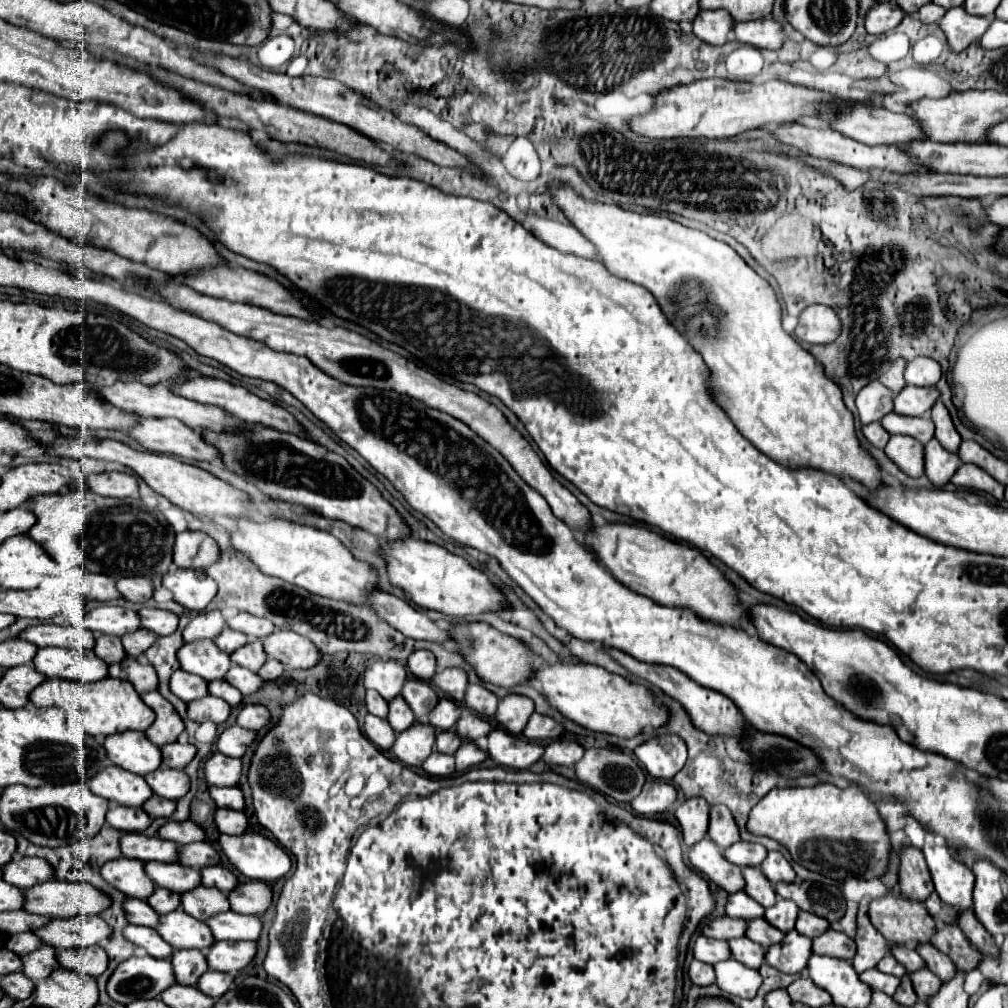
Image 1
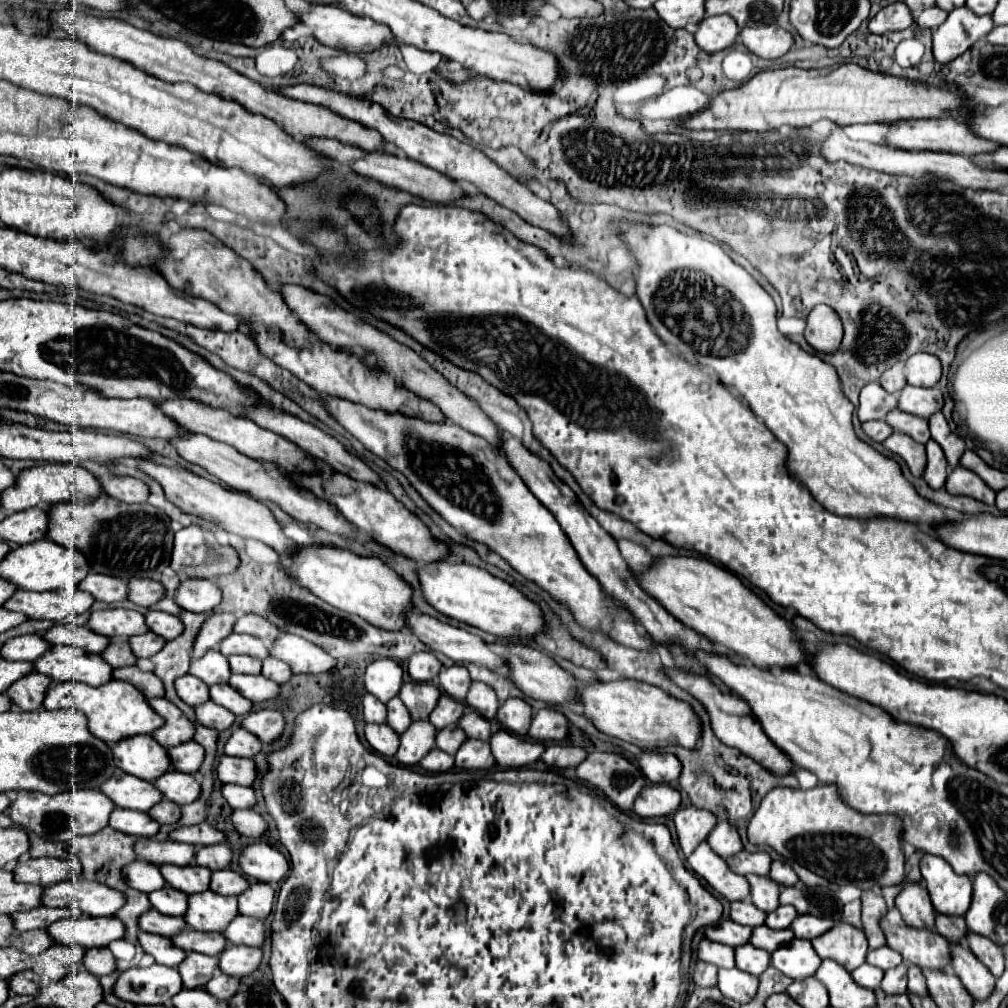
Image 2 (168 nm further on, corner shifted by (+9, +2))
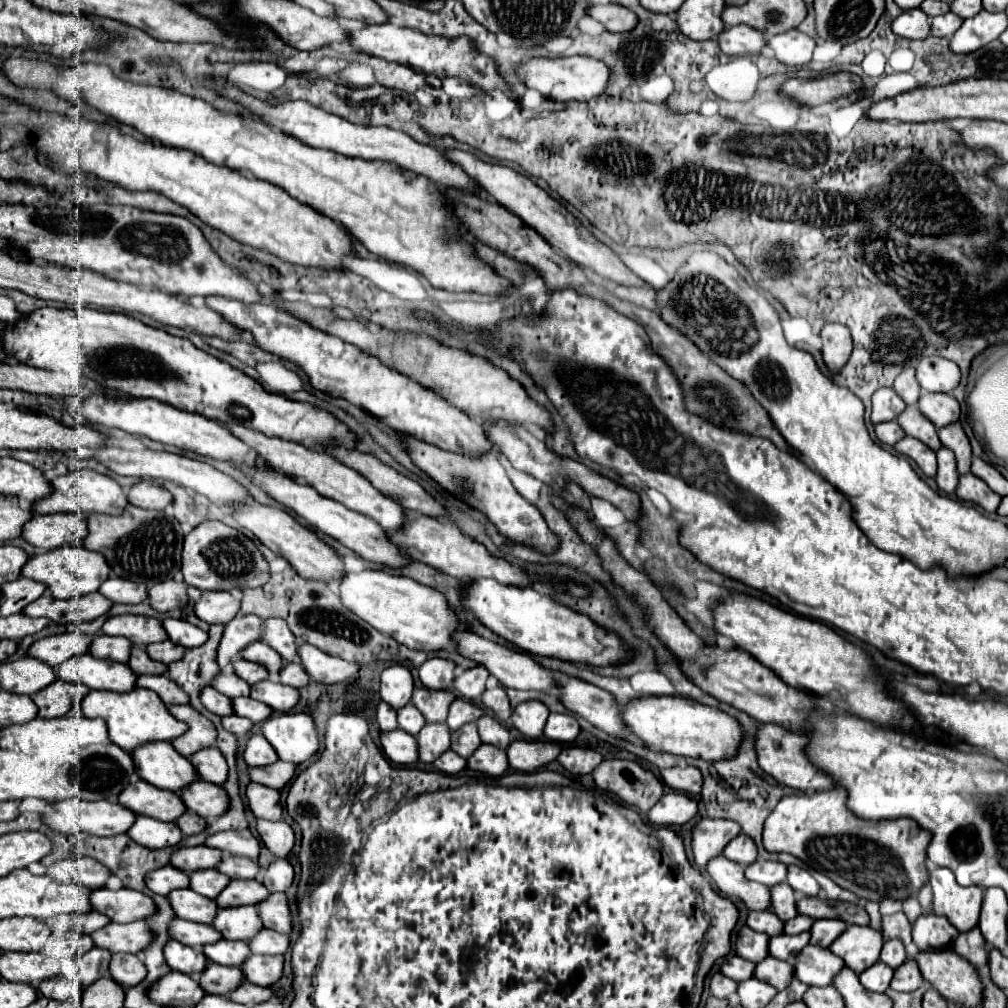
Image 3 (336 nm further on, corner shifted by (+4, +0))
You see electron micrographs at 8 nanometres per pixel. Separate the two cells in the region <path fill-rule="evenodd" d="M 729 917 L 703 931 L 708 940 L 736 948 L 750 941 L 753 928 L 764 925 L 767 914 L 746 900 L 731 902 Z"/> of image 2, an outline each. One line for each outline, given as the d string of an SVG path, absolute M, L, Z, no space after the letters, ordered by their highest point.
M746 900L731 902L729 917L740 925L756 928L765 924L767 914L765 911L758 909L752 901Z
M730 918L726 921L719 921L703 931L708 940L736 948L750 941L753 928L748 925L740 925Z

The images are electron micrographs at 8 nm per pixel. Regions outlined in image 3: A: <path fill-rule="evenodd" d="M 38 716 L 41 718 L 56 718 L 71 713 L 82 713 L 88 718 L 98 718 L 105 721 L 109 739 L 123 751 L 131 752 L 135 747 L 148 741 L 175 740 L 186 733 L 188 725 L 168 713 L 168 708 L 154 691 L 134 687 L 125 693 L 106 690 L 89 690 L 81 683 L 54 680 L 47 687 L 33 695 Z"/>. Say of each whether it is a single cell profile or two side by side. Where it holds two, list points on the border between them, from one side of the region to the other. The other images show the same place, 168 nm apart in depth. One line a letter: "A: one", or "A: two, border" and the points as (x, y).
A: two, border (89, 690), (79, 701), (71, 710)

